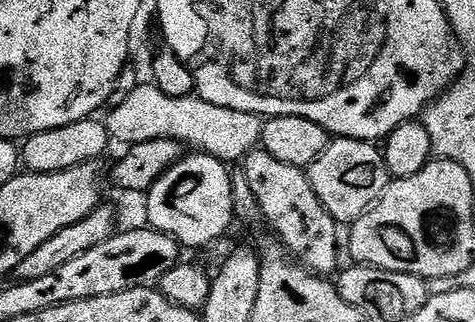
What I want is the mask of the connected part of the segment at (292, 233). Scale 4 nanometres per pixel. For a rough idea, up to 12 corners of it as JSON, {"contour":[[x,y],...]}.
{"contour":[[271,154],[245,169],[278,241],[317,274],[339,262],[337,223],[308,171]]}

